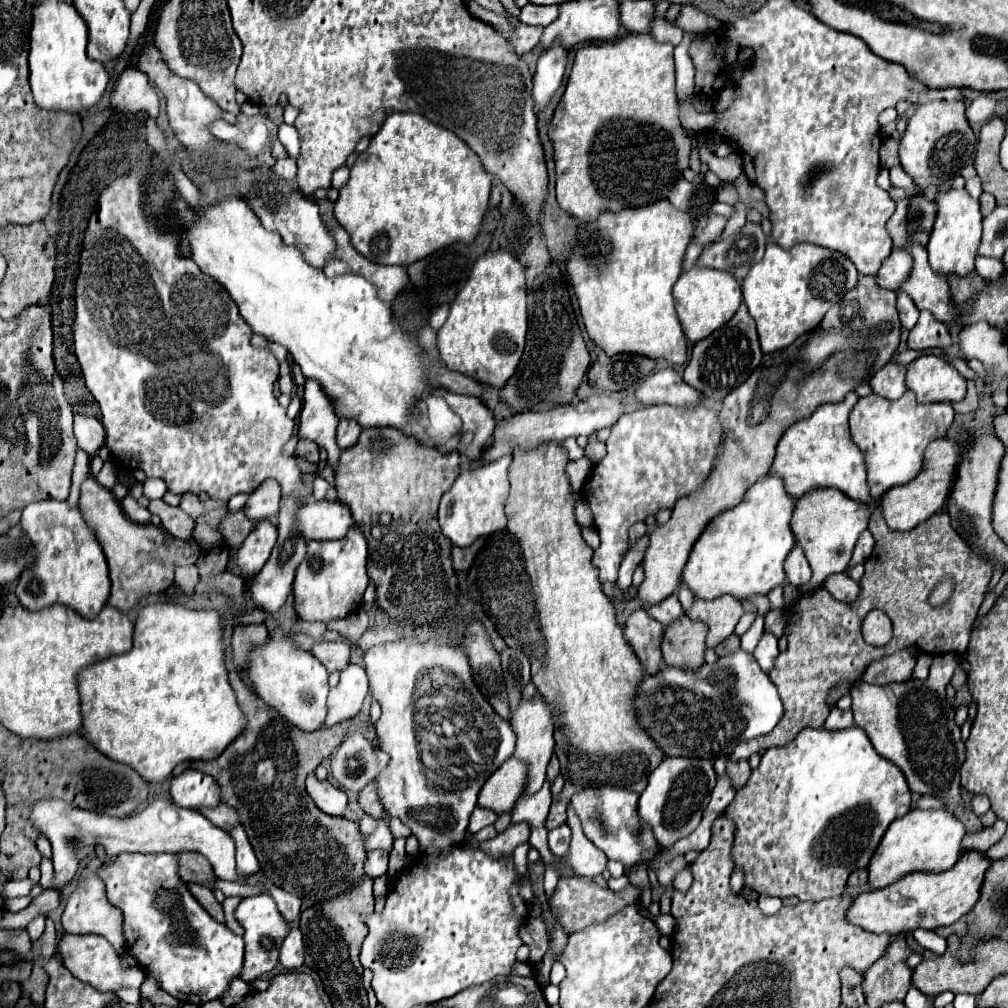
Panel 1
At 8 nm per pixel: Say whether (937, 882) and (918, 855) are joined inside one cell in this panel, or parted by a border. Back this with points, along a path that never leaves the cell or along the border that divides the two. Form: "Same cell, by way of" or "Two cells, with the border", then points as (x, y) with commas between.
Two cells, with the border (873, 890), (883, 889), (910, 873), (926, 872), (932, 874), (948, 871), (958, 862), (963, 852)

